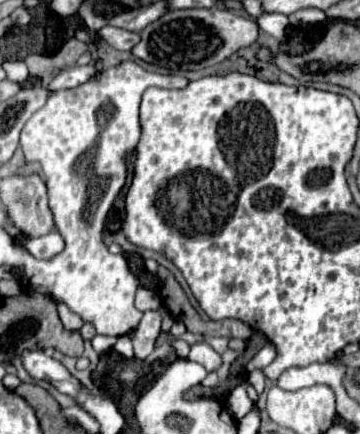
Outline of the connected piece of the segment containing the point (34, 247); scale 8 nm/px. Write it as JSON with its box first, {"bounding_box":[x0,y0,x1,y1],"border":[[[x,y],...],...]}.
{"bounding_box":[23,231,65,259],"border":[[[51,231],[43,237],[23,241],[23,247],[27,251],[31,251],[31,255],[37,259],[49,259],[49,257],[55,257],[57,253],[61,253],[61,249],[65,247],[65,239],[61,237],[61,233]]]}

